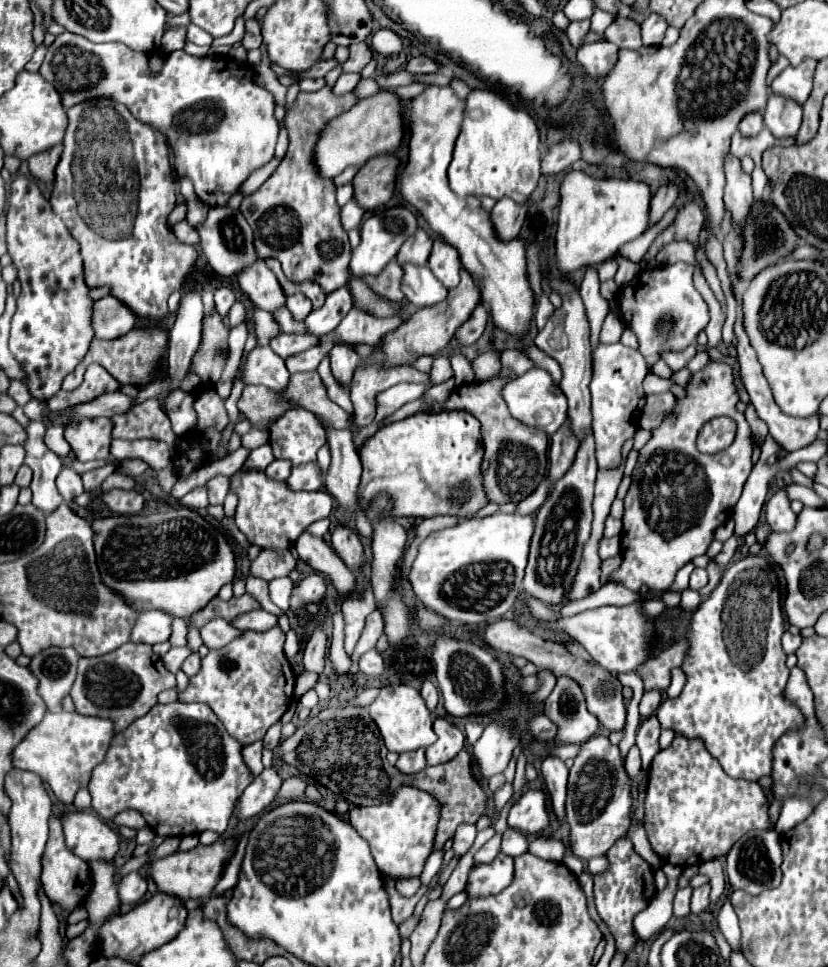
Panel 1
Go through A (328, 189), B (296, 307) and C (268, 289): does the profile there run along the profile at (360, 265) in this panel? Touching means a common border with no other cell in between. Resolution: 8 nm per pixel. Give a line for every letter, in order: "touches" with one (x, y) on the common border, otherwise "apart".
A: touches (349, 262)
B: apart
C: apart

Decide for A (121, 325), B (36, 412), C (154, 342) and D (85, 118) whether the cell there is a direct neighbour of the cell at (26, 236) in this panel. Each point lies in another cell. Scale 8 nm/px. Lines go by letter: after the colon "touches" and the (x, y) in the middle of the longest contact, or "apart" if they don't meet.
A: touches (90, 320)
B: touches (39, 399)
C: touches (78, 363)
D: touches (73, 239)

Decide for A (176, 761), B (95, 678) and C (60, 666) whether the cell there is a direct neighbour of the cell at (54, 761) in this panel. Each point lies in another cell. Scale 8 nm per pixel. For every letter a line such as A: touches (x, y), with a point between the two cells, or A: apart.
A: touches (100, 761)
B: touches (98, 717)
C: touches (54, 712)

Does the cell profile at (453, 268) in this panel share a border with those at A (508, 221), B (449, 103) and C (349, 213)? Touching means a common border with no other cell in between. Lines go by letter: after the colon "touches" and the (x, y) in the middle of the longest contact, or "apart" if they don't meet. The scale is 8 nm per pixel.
A: apart
B: touches (456, 248)
C: apart

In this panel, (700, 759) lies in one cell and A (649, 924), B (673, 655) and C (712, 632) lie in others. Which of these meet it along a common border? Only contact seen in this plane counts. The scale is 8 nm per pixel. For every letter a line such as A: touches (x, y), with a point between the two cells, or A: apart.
A: touches (674, 863)
B: apart
C: touches (716, 758)

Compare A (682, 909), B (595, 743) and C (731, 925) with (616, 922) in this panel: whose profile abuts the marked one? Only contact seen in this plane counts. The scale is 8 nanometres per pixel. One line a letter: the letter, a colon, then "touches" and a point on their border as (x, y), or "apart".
A: apart
B: touches (614, 843)
C: apart

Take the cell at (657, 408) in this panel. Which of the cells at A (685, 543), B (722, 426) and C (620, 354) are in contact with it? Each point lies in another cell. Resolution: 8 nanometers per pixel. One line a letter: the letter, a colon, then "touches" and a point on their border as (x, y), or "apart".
A: touches (665, 415)
B: apart
C: touches (641, 410)

